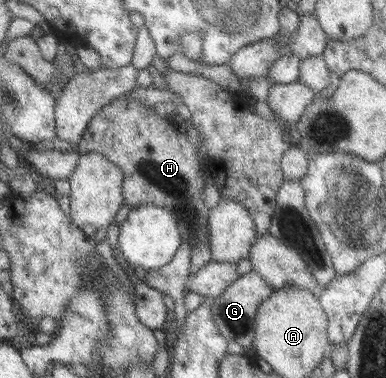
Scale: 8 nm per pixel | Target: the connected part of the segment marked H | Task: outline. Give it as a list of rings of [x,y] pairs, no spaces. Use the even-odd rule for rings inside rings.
[[[127,93],[113,99],[90,118],[82,136],[76,142],[76,149],[79,154],[98,152],[122,171],[121,195],[123,204],[128,204],[131,208],[158,206],[176,218],[180,243],[186,242],[190,248],[189,274],[194,274],[204,264],[212,261],[210,243],[208,243],[208,227],[206,227],[209,209],[202,202],[204,180],[203,176],[200,175],[202,171],[198,165],[200,160],[196,159],[196,151],[194,151],[192,143],[182,133],[174,129],[174,126],[166,121],[166,118],[162,119],[152,108],[133,100],[132,94]]]

